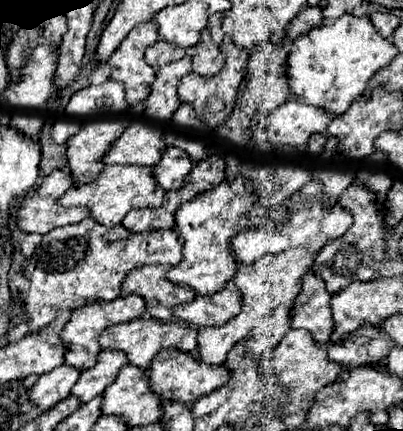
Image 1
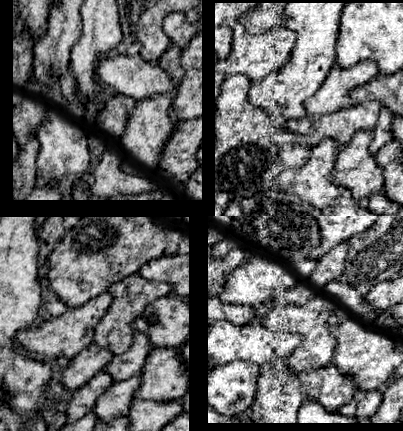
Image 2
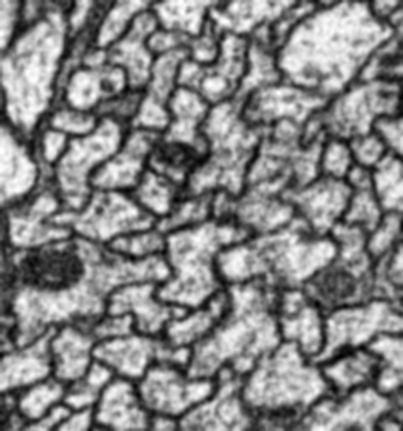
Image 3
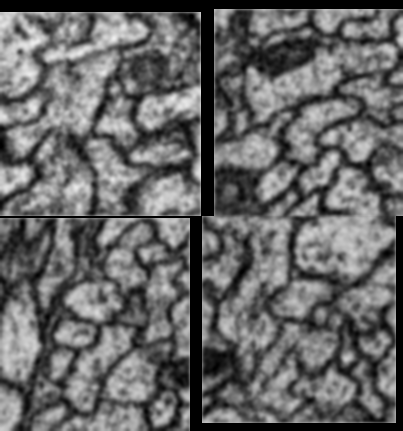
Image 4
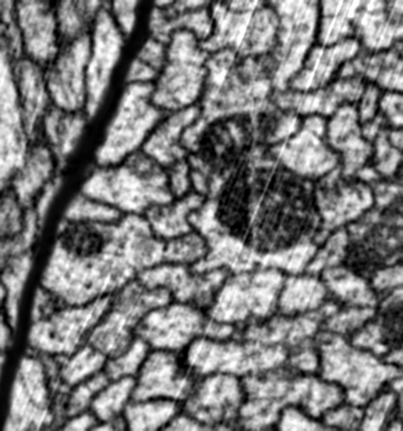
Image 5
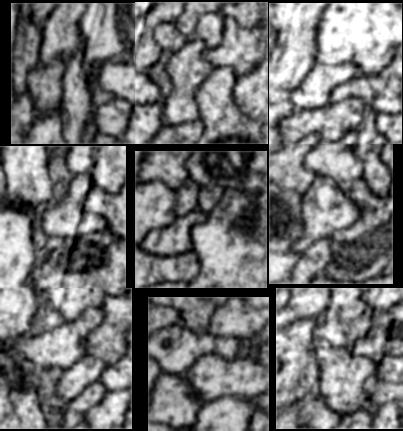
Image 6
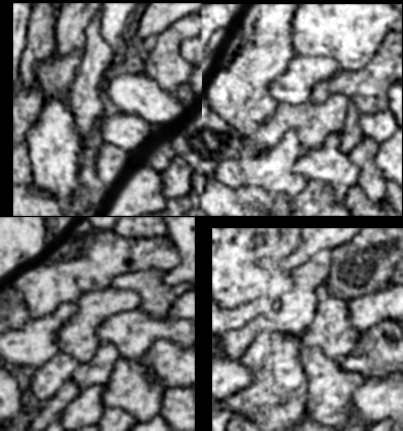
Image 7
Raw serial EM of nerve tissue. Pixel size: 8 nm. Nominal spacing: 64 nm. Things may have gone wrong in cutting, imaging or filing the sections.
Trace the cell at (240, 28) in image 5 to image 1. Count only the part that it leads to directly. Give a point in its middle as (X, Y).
(214, 99)

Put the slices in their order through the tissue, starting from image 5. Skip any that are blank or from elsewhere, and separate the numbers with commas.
5, 2, 6, 7, 4, 1, 3

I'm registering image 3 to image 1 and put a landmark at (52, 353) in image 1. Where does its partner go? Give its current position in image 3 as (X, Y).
(51, 360)

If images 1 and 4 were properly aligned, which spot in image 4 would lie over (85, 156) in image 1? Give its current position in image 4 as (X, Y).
(69, 392)

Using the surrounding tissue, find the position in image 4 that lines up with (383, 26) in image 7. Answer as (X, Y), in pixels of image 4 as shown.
(391, 240)

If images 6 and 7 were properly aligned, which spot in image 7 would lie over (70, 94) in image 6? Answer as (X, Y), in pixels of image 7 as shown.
(84, 103)

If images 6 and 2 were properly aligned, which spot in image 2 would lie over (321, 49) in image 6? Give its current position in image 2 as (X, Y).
(332, 56)

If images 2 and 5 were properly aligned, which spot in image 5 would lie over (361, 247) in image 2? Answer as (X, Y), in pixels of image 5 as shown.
(356, 237)

